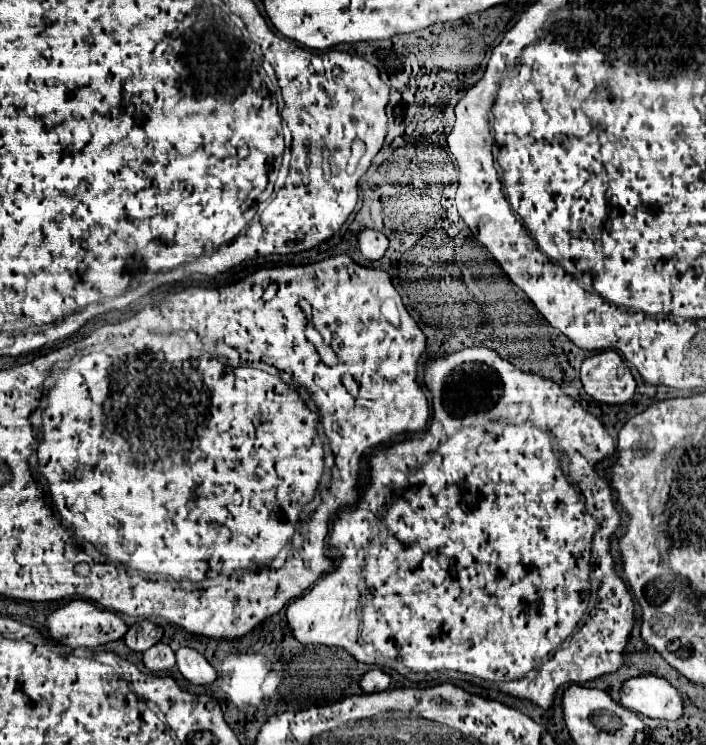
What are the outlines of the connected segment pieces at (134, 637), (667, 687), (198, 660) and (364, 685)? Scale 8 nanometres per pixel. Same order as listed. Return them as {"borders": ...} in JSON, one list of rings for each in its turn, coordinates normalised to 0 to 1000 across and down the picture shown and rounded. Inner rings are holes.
{"borders":[[[[201,832],[190,840],[184,840],[181,851],[178,851],[178,867],[190,875],[207,875],[212,867],[224,864],[232,854],[232,846],[221,838],[215,838],[212,832]]],[[[904,907],[881,918],[878,942],[884,950],[918,964],[960,966],[969,953],[963,929],[941,910]]],[[[255,870],[249,875],[249,894],[255,899],[255,905],[278,921],[292,921],[300,918],[306,913],[306,899],[297,894],[297,889],[280,878],[275,870]]],[[[524,899],[510,910],[510,923],[516,932],[527,932],[527,929],[541,929],[547,926],[552,918],[552,907],[544,899]]]]}

